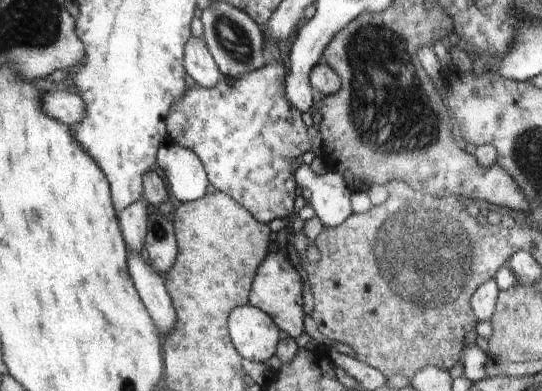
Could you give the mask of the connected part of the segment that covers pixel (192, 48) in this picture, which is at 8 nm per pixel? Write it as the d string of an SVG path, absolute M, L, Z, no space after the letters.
M191 37L185 45L183 66L186 74L189 74L197 85L205 88L213 88L221 78L217 64L201 37Z

